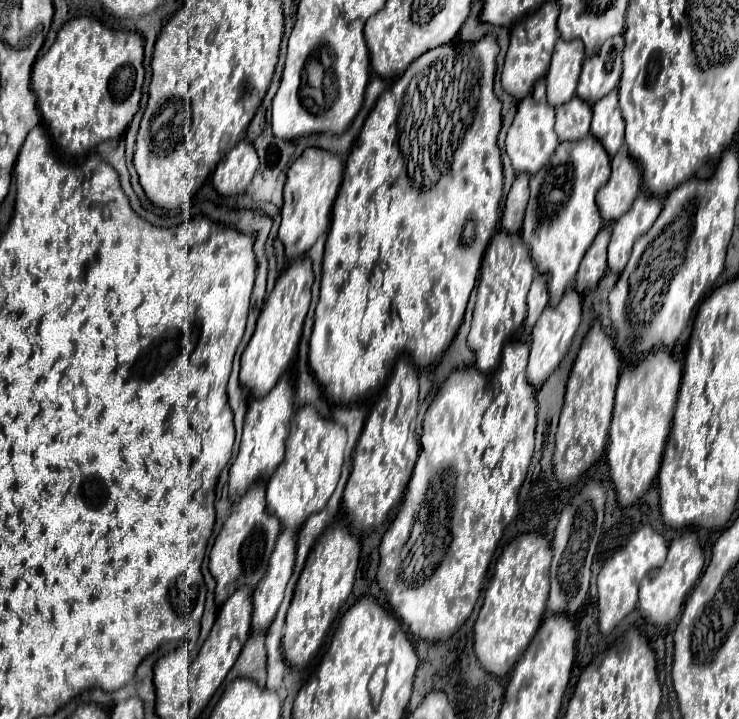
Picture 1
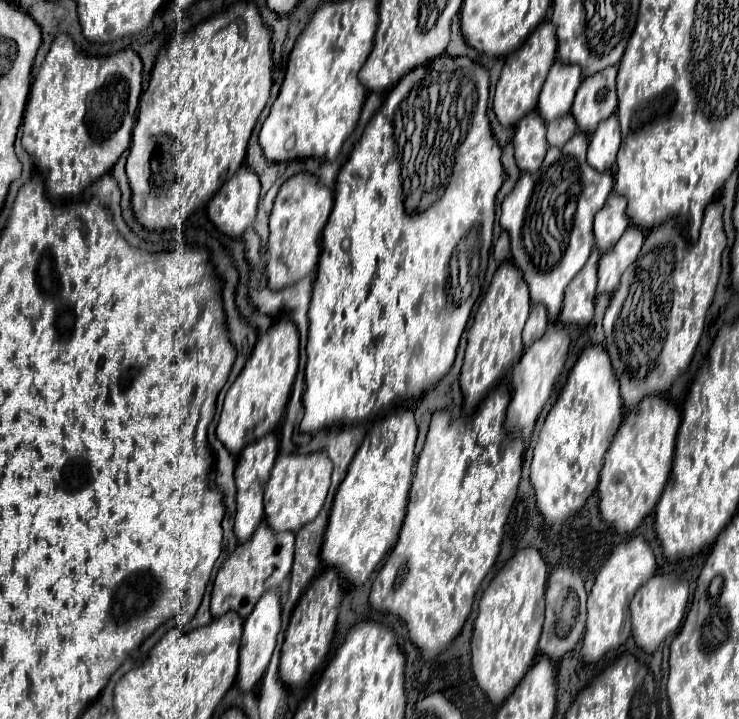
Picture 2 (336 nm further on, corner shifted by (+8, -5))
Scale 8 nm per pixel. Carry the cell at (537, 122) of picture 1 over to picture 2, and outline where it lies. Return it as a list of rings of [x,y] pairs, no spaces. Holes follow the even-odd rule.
[[[536,111],[528,113],[528,117],[524,117],[516,125],[516,135],[512,143],[518,169],[522,173],[536,173],[536,169],[540,169],[540,161],[544,161],[544,153],[548,151],[546,125]]]

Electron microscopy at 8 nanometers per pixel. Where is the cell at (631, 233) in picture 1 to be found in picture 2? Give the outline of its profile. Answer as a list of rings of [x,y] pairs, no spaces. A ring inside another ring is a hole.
[[[630,225],[620,241],[600,257],[598,265],[598,293],[614,293],[626,267],[636,261],[644,243],[644,231]]]

